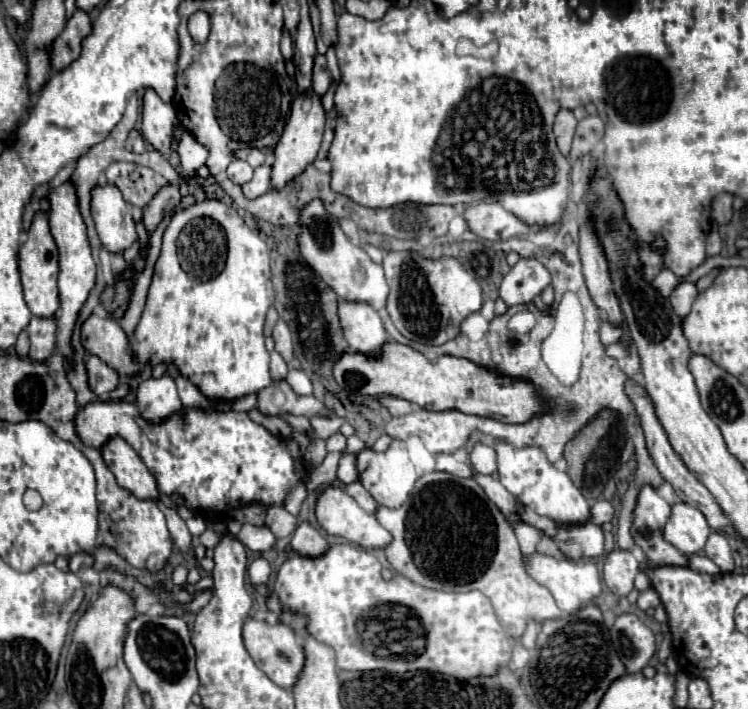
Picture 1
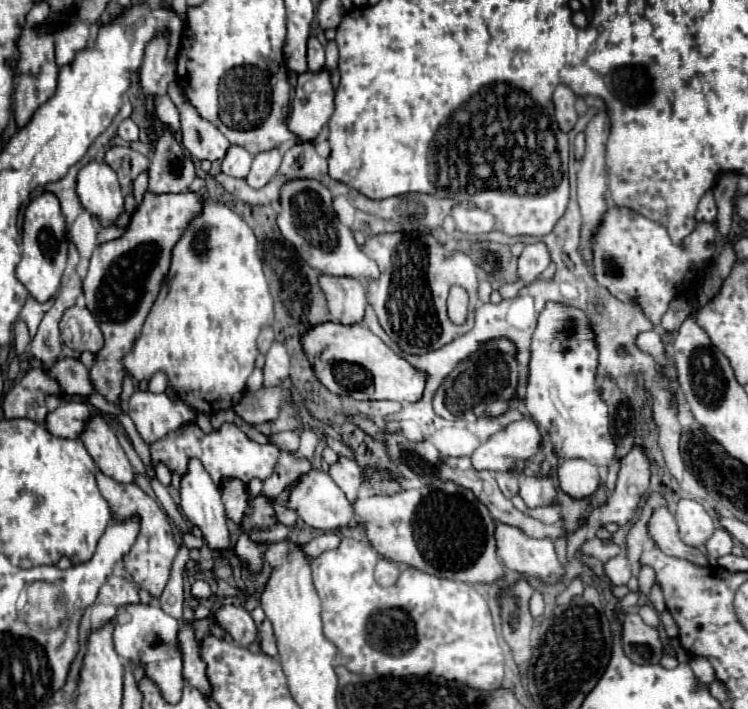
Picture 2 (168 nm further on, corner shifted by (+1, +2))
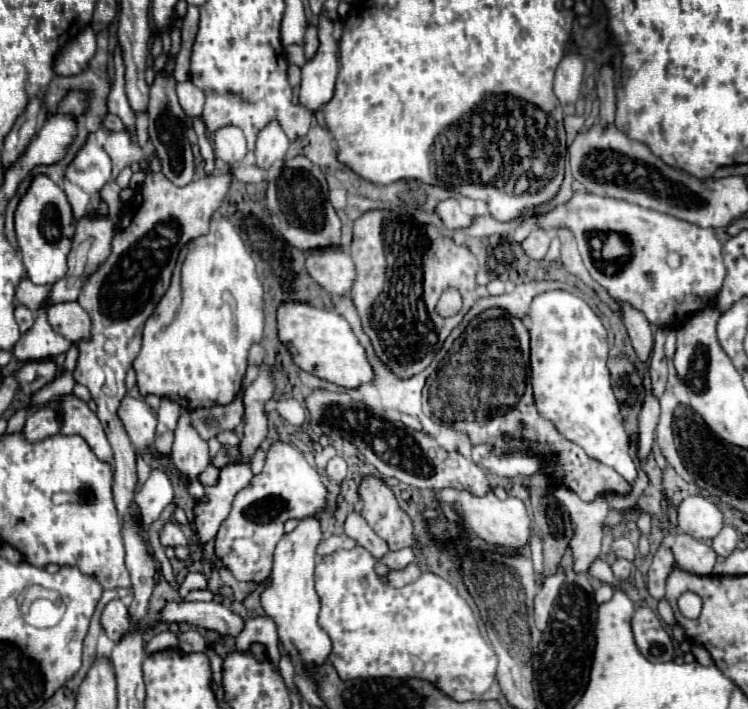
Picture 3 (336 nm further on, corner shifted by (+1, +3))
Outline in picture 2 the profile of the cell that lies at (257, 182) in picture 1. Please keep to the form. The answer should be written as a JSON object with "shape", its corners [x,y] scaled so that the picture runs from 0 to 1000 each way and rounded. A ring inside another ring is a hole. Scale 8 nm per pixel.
{"shape":[[[358,210],[358,213],[348,213],[340,227],[337,227],[337,238],[329,250],[329,255],[334,258],[334,264],[348,267],[353,264],[372,241],[377,230],[377,213],[374,210]]]}

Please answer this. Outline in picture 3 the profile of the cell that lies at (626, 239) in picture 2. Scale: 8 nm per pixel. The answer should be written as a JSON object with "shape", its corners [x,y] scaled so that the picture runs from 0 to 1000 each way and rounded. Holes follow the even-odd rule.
{"shape":[[[767,271],[757,288],[743,291],[735,302],[698,310],[687,327],[687,339],[698,341],[714,322],[743,324],[751,319],[767,327],[789,389],[810,406],[821,423],[848,432],[848,437],[856,437],[874,460],[906,460],[920,443],[936,437],[939,429],[955,426],[965,406],[971,378],[965,372],[965,344],[955,322],[928,319],[896,302],[864,296],[824,279]],[[797,327],[829,330],[840,341],[840,364],[816,370],[807,367],[805,358],[791,355],[789,339]]]}

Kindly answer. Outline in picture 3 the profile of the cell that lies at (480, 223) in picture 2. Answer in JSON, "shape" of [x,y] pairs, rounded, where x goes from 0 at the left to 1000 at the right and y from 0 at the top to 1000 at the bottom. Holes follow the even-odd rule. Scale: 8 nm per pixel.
{"shape":[[[610,282],[588,285],[588,288],[583,291],[583,299],[586,299],[586,305],[591,307],[594,319],[596,319],[596,322],[602,322],[602,324],[626,322],[626,319],[634,313],[634,307],[631,307],[631,305],[626,305],[626,302],[620,302],[620,299],[615,296],[615,291],[612,291],[612,285],[610,285]]]}

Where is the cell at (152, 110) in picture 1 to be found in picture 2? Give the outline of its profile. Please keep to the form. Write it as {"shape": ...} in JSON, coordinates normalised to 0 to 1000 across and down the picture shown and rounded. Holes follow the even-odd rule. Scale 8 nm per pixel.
{"shape":[[[211,47],[193,72],[193,89],[187,97],[187,117],[193,128],[203,134],[219,134],[225,117],[235,111],[235,89],[225,83],[225,47]]]}

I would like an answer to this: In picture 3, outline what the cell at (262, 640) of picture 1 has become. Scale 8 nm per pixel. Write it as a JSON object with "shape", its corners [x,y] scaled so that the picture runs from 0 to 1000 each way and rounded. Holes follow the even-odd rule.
{"shape":[[[227,849],[217,860],[219,877],[251,877],[275,889],[286,889],[294,897],[318,897],[326,886],[326,872],[297,849]]]}

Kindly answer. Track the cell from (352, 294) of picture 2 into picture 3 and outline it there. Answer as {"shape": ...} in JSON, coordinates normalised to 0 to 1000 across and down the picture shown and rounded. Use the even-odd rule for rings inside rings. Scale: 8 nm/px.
{"shape":[[[457,350],[420,353],[409,367],[412,386],[444,417],[457,417],[471,409],[476,381],[471,364]]]}

